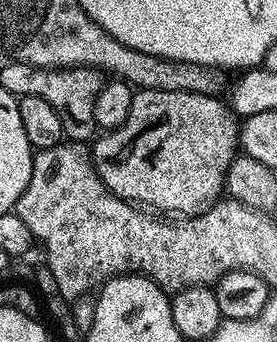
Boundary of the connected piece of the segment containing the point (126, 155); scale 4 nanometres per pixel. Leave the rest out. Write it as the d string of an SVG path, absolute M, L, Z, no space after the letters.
M164 91L160 99L154 99L154 102L145 101L142 97L145 96L135 95L132 99L128 119L124 119L122 125L103 132L102 138L99 136L93 142L92 160L98 178L111 193L127 203L137 203L154 211L167 209L170 215L197 215L204 212L223 196L226 170L240 145L240 125L235 114L223 102L222 106L217 96L204 93Z

